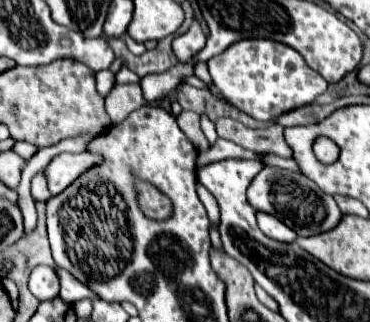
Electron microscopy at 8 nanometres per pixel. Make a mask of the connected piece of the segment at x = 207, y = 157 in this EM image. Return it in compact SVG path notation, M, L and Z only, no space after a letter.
M217 140L217 144L213 148L209 148L207 152L199 152L197 156L197 168L205 166L205 164L211 164L211 162L219 162L219 160L225 160L227 156L239 156L239 158L257 158L261 160L263 156L255 154L255 152L249 152L233 142L227 142L227 140Z

